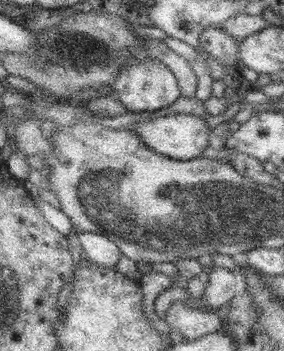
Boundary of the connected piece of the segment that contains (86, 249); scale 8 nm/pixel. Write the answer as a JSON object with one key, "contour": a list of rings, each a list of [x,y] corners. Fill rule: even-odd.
{"contour":[[[78,233],[87,264],[114,268],[119,263],[121,250],[110,239],[96,233]]]}

